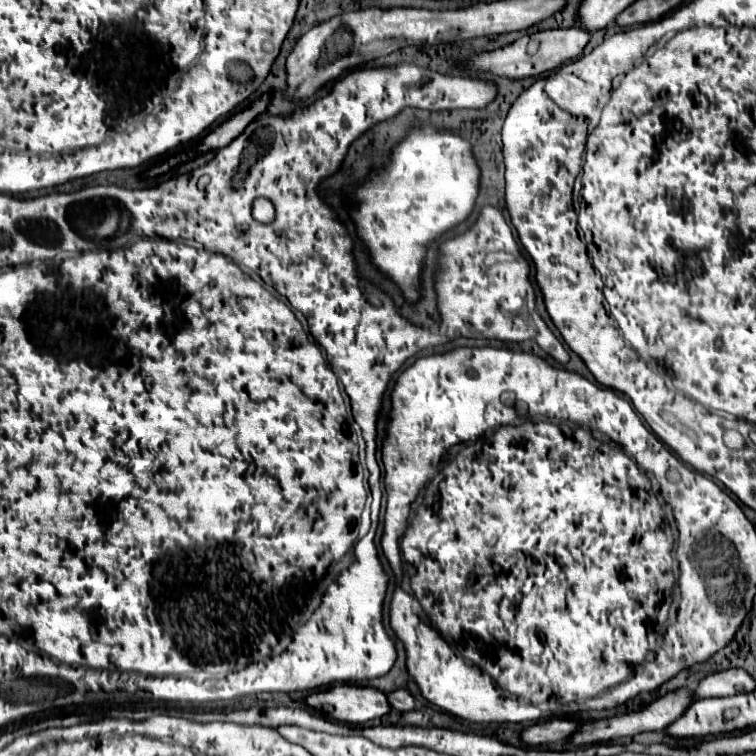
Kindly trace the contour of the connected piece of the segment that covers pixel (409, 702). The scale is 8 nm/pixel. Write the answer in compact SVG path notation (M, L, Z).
M404 688L390 692L386 698L388 698L388 702L390 702L390 708L392 708L392 710L408 712L408 710L412 710L412 708L414 708L414 698L412 698L412 696L410 696L410 692L408 692L408 690L404 690Z

